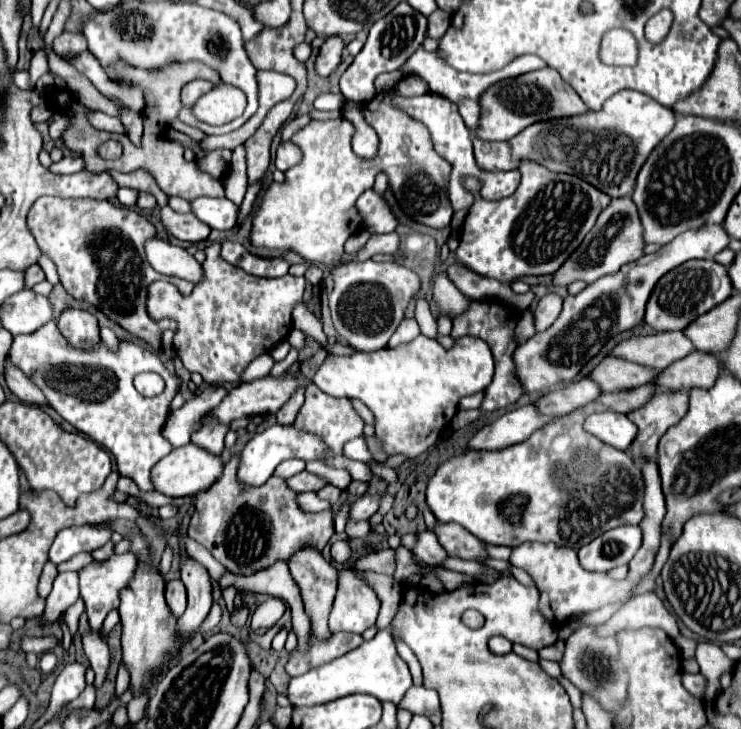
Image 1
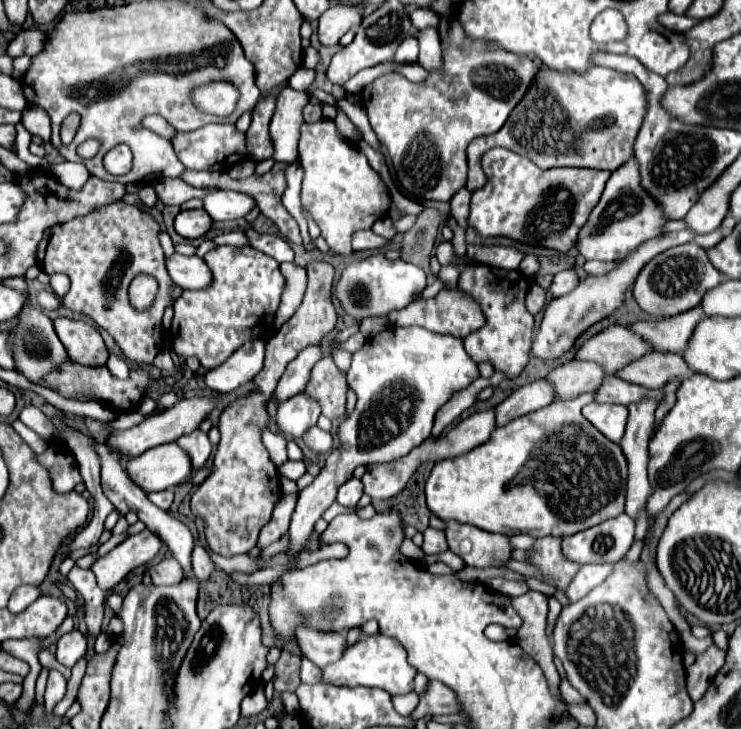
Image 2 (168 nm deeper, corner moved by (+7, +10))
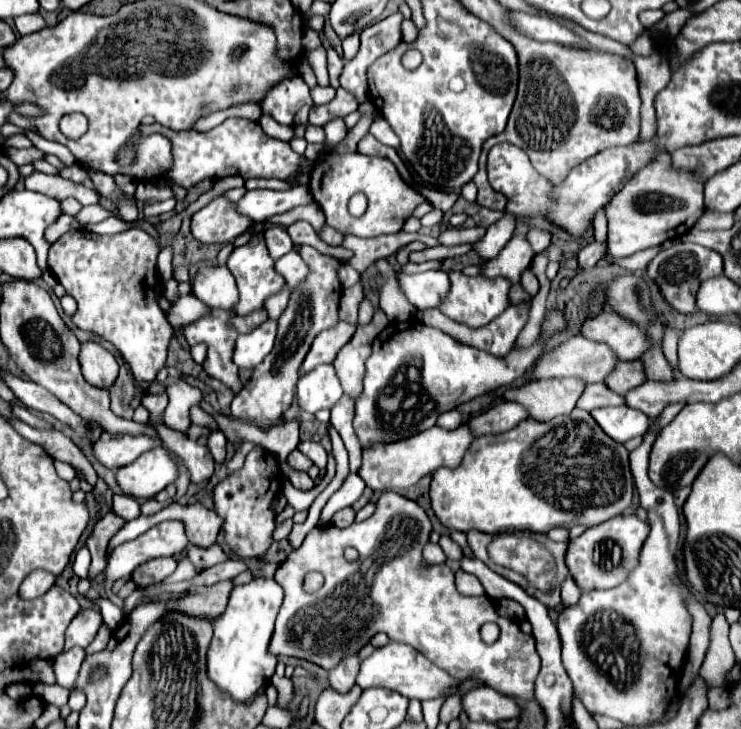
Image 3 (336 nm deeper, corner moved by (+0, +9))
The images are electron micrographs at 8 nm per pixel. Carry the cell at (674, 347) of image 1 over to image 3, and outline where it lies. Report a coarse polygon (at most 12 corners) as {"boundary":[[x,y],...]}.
{"boundary":[[569,337],[533,377],[605,381],[617,367],[607,343]]}

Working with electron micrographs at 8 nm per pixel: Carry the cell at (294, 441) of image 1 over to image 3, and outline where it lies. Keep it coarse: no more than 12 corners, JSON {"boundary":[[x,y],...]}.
{"boundary":[[331,365],[315,367],[297,383],[307,413],[333,409],[343,391]]}

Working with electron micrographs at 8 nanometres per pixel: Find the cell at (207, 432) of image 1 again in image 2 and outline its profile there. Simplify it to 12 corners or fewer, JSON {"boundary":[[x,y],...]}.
{"boundary":[[202,430],[180,436],[176,444],[192,458],[192,468],[206,464],[212,444]]}

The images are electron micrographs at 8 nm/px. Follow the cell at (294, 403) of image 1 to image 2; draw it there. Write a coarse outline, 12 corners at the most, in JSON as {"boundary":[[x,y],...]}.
{"boundary":[[320,344],[306,346],[282,374],[278,402],[302,392],[312,366],[324,356]]}

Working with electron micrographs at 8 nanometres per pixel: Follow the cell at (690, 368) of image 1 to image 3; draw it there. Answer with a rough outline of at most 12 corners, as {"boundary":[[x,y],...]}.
{"boundary":[[621,361],[605,379],[619,395],[647,381],[641,361]]}

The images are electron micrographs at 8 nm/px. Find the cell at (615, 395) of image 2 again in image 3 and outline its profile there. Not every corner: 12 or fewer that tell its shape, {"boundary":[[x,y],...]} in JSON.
{"boundary":[[591,383],[579,397],[577,407],[625,405],[625,397],[605,383]]}

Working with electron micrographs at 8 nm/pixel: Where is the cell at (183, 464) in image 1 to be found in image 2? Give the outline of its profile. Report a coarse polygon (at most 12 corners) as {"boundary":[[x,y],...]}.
{"boundary":[[162,444],[130,458],[126,474],[144,492],[178,486],[188,454]]}

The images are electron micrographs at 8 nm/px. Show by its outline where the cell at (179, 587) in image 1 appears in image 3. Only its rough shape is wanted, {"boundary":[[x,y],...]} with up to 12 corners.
{"boundary":[[173,557],[153,559],[135,571],[133,581],[153,585],[177,567]]}

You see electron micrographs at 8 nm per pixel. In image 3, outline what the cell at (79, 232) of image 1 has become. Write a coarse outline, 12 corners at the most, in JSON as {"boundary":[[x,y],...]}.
{"boundary":[[73,229],[51,273],[137,387],[165,365],[159,239]]}

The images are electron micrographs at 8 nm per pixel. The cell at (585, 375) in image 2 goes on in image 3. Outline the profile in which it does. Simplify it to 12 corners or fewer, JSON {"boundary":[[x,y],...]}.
{"boundary":[[537,379],[505,389],[531,419],[569,415],[585,381]]}

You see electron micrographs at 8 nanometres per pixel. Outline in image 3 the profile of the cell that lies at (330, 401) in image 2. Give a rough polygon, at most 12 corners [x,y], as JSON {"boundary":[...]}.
{"boundary":[[381,309],[333,361],[343,395],[363,393],[371,343],[389,321]]}

